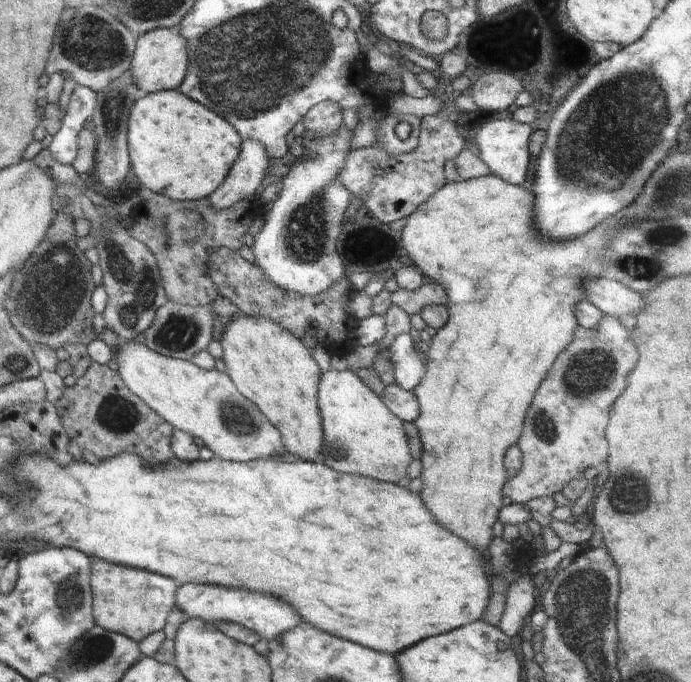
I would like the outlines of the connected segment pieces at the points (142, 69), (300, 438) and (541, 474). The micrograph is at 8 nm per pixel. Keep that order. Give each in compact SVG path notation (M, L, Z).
M179 26L154 29L138 35L131 60L131 72L138 94L144 95L165 90L176 90L188 68L187 42L179 32Z
M238 313L227 322L222 338L226 374L248 400L282 433L288 452L314 460L323 449L322 417L317 403L320 367L311 350L273 320Z
M602 316L600 324L592 330L580 326L576 328L574 340L556 358L554 366L550 368L550 374L546 376L546 380L536 392L534 402L530 404L518 442L523 456L522 468L515 477L508 477L503 486L503 496L511 498L512 503L528 504L532 499L550 497L562 491L570 482L584 481L586 468L604 467L604 462L608 458L608 442L604 438L608 412L614 400L626 390L626 376L630 370L634 370L636 362L638 362L638 350L632 344L624 326L614 316Z

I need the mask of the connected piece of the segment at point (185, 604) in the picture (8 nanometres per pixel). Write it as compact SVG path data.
M183 584L176 589L176 607L188 618L204 619L213 623L234 623L256 631L261 640L270 642L283 632L302 623L291 606L269 593L266 595L236 588L222 586L202 586L202 584Z

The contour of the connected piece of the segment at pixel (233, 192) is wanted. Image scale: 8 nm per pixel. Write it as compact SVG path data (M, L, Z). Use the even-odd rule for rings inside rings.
M252 139L243 141L241 151L231 166L224 182L207 196L207 203L214 211L225 211L236 203L254 196L263 182L265 169L270 166L264 147Z

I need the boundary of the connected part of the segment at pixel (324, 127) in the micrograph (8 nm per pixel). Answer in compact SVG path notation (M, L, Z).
M331 100L319 102L304 115L302 122L306 131L329 135L343 123L341 106Z

